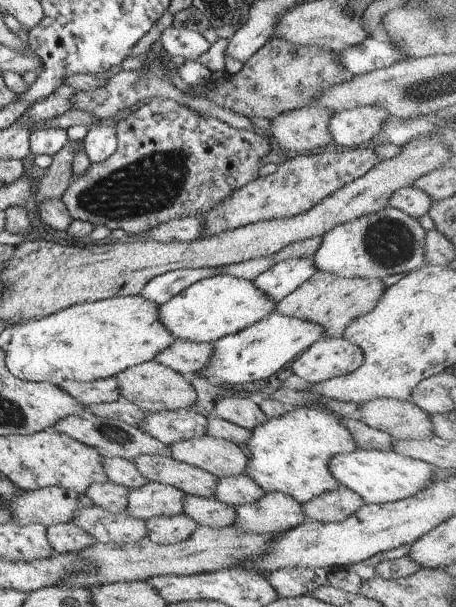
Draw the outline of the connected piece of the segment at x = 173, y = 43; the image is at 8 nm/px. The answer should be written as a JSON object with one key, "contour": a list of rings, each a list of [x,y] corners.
{"contour":[[[174,28],[165,29],[157,47],[167,56],[183,56],[186,60],[199,58],[209,50],[209,42],[197,30]]]}

